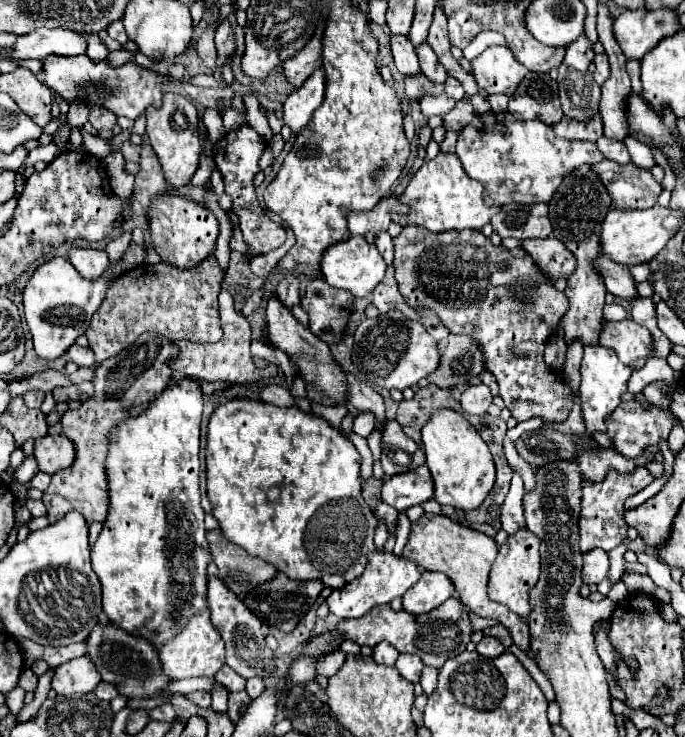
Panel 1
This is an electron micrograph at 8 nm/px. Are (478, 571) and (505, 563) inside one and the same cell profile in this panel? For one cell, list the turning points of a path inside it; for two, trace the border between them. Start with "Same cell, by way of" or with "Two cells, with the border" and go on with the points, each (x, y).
Two cells, with the border (498, 545), (498, 554), (492, 565), (487, 584), (488, 597), (500, 605), (505, 605), (511, 612), (516, 613), (516, 615), (519, 615), (526, 621)

